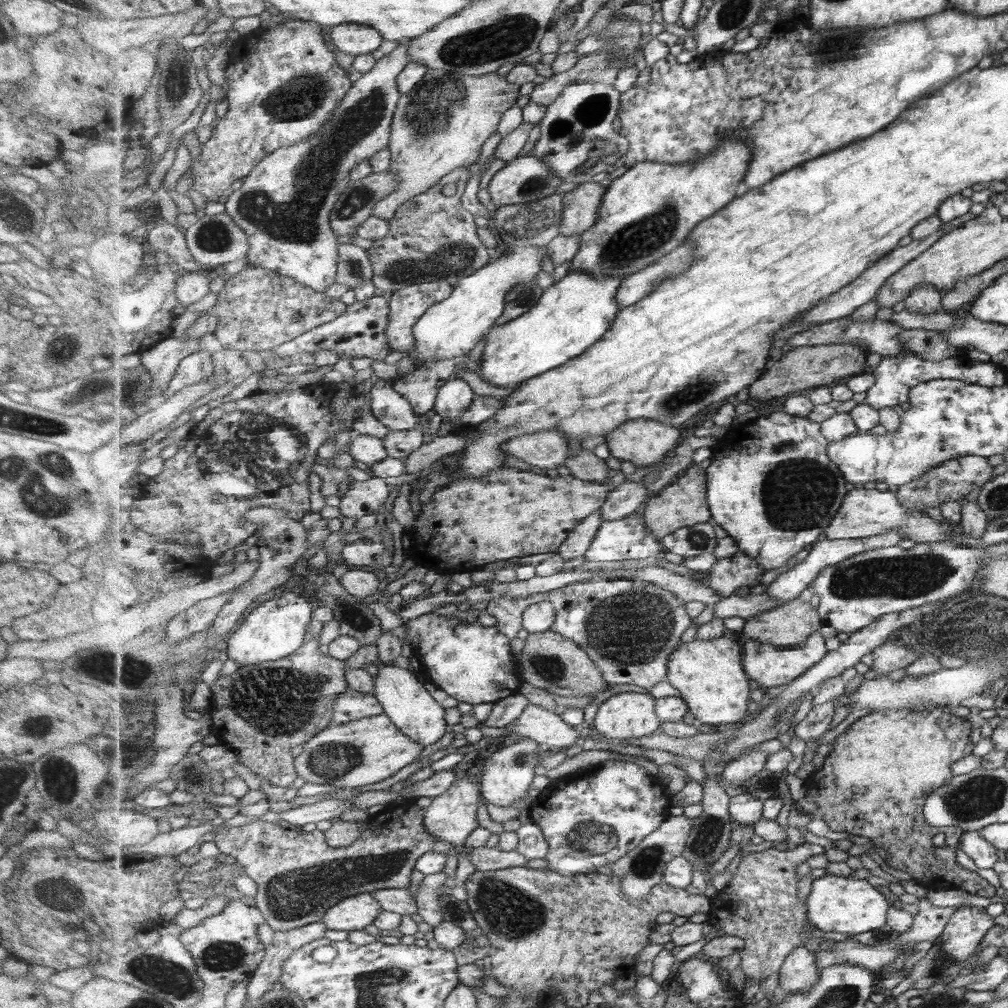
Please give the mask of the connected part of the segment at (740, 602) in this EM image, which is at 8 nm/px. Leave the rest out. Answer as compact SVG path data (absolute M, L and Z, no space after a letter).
M753 594L746 596L732 596L725 597L721 603L717 603L713 610L715 610L715 618L745 618L746 620L761 613L771 611L779 607L779 604L769 596L769 594Z

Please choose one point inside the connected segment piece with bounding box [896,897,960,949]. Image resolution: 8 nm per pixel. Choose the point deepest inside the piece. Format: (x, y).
(929, 922)

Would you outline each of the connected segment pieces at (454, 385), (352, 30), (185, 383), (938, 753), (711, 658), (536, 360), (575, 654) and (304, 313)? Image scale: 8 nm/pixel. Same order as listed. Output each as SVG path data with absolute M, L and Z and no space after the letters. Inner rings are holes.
M455 378L439 389L434 411L443 418L443 422L453 425L466 413L476 396L475 390L465 380Z
M357 23L332 27L330 36L337 49L355 58L375 52L385 39L376 28Z
M197 351L184 358L170 382L170 387L166 390L164 399L177 394L177 391L185 387L198 385L201 381L206 381L213 377L213 358L207 351Z
M929 707L928 709L920 711L911 711L908 709L875 711L859 717L847 730L834 739L831 750L825 756L822 766L819 770L815 770L805 781L806 795L796 801L796 808L800 810L800 812L808 814L810 818L821 818L828 825L828 828L835 832L848 832L852 835L858 835L859 837L865 837L871 840L872 846L886 850L890 865L893 866L893 868L909 873L915 882L929 890L963 889L969 893L991 898L991 896L997 894L997 888L995 888L993 884L989 884L985 878L981 878L977 871L969 870L958 863L956 850L965 833L962 828L958 826L933 826L926 821L926 815L924 814L924 806L926 805L927 797L929 797L931 793L934 793L940 786L947 784L947 782L954 777L952 764L955 764L955 762L966 756L972 755L973 748L975 748L975 744L971 742L971 732L973 732L971 722L969 722L966 717L955 716L955 714L951 714L949 711L949 708L937 709L935 707ZM937 834L946 835L946 842L941 847L935 846L935 842L933 842L933 838L935 838Z
M726 635L717 640L683 642L670 656L667 681L681 693L697 724L722 726L749 719L747 702L751 698L751 686L743 655L741 644Z
M582 270L568 272L561 280L544 289L544 293L531 311L506 325L496 324L487 334L483 343L483 362L479 376L495 386L516 388L520 382L522 384L524 381L563 367L572 358L585 353L590 346L599 342L614 324L615 317L621 310L617 296L623 281L624 278L618 276L597 279L594 278L594 274L587 274Z
M552 631L528 634L525 646L517 658L523 665L522 680L547 693L561 697L583 697L599 694L611 686L598 663L582 646Z
M256 266L241 269L226 280L209 313L219 318L215 336L227 352L255 350L270 353L274 348L335 320L347 310L340 299L326 296L297 279L276 270Z

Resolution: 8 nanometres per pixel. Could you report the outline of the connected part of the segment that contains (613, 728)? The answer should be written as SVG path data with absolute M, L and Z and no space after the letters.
M649 693L616 694L600 704L594 727L606 738L618 740L649 736L663 723L656 706L657 700Z

